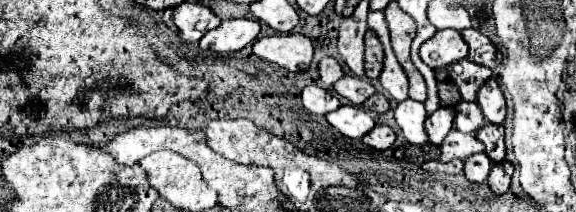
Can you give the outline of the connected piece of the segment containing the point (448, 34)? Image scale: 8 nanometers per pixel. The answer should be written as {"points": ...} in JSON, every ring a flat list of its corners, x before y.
{"points":[[448,28,438,30,430,40,420,46,420,58,430,68,444,68,468,56,468,44,460,36,460,32]]}

